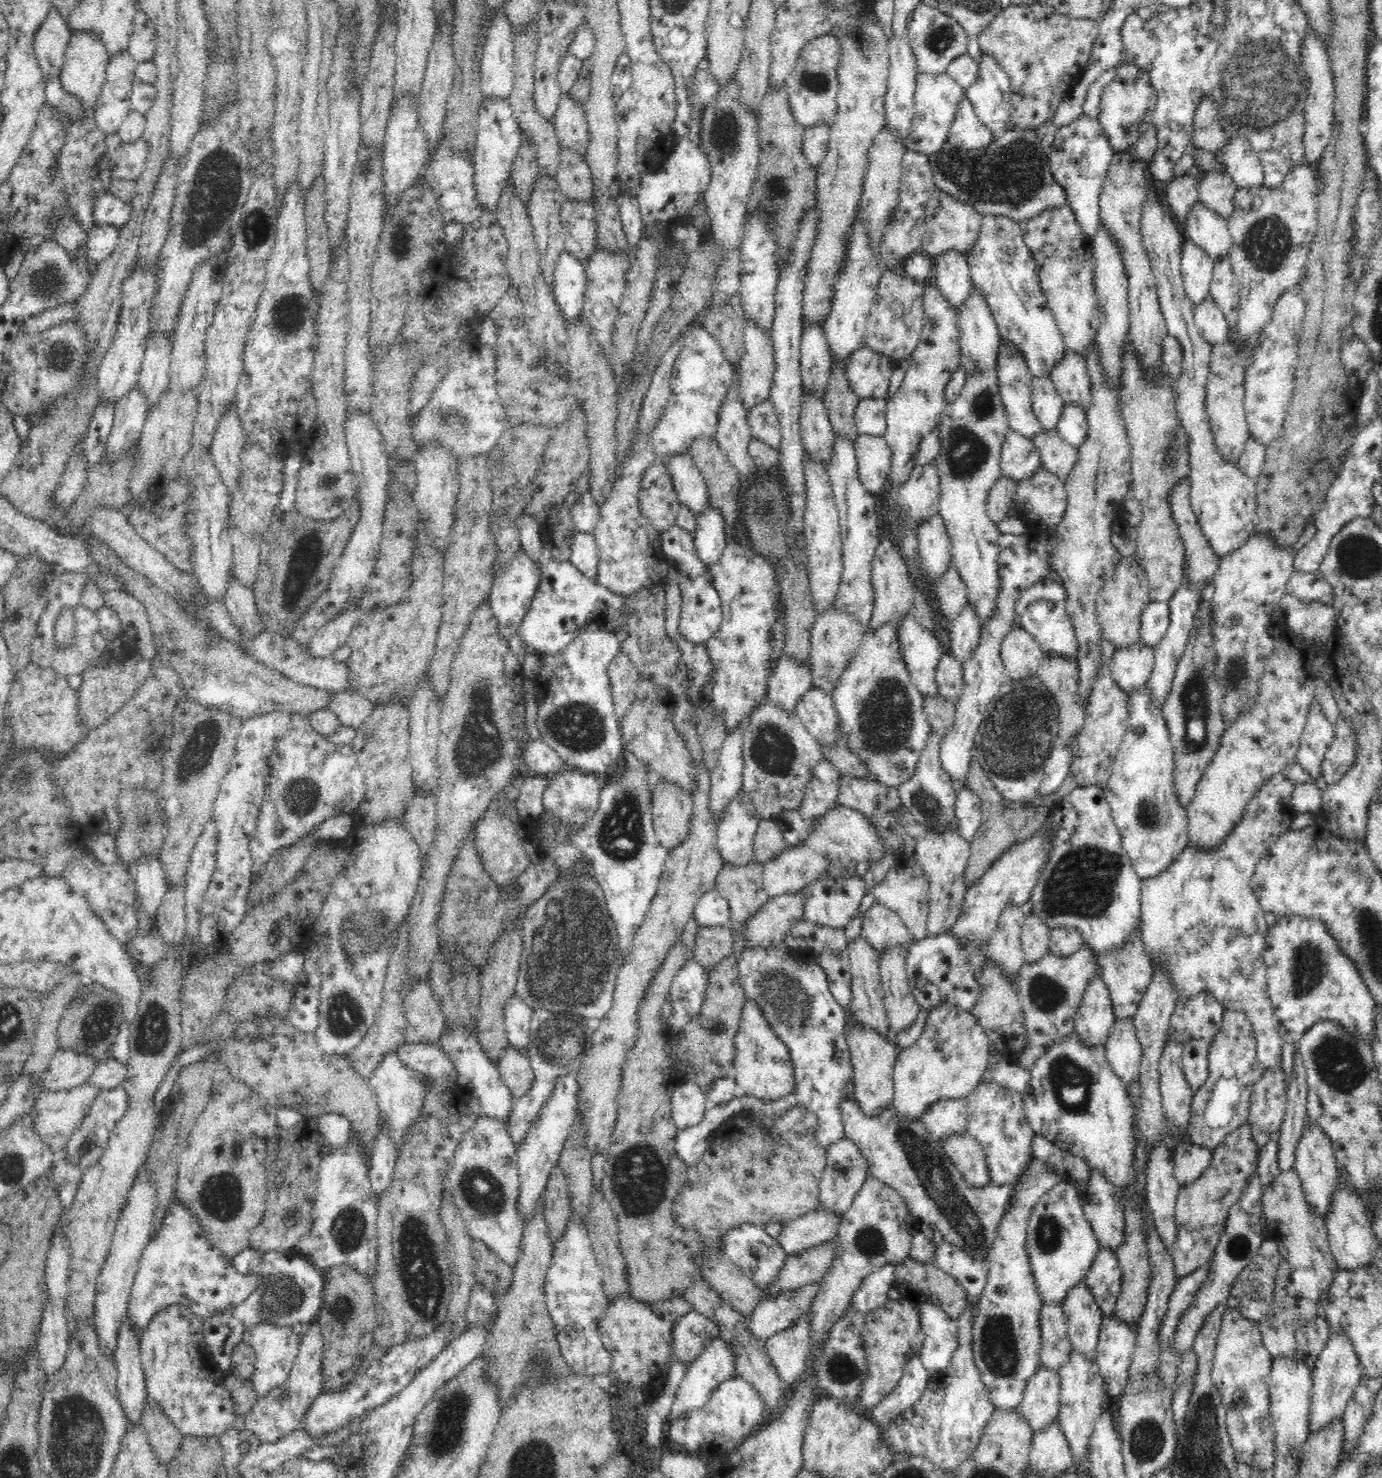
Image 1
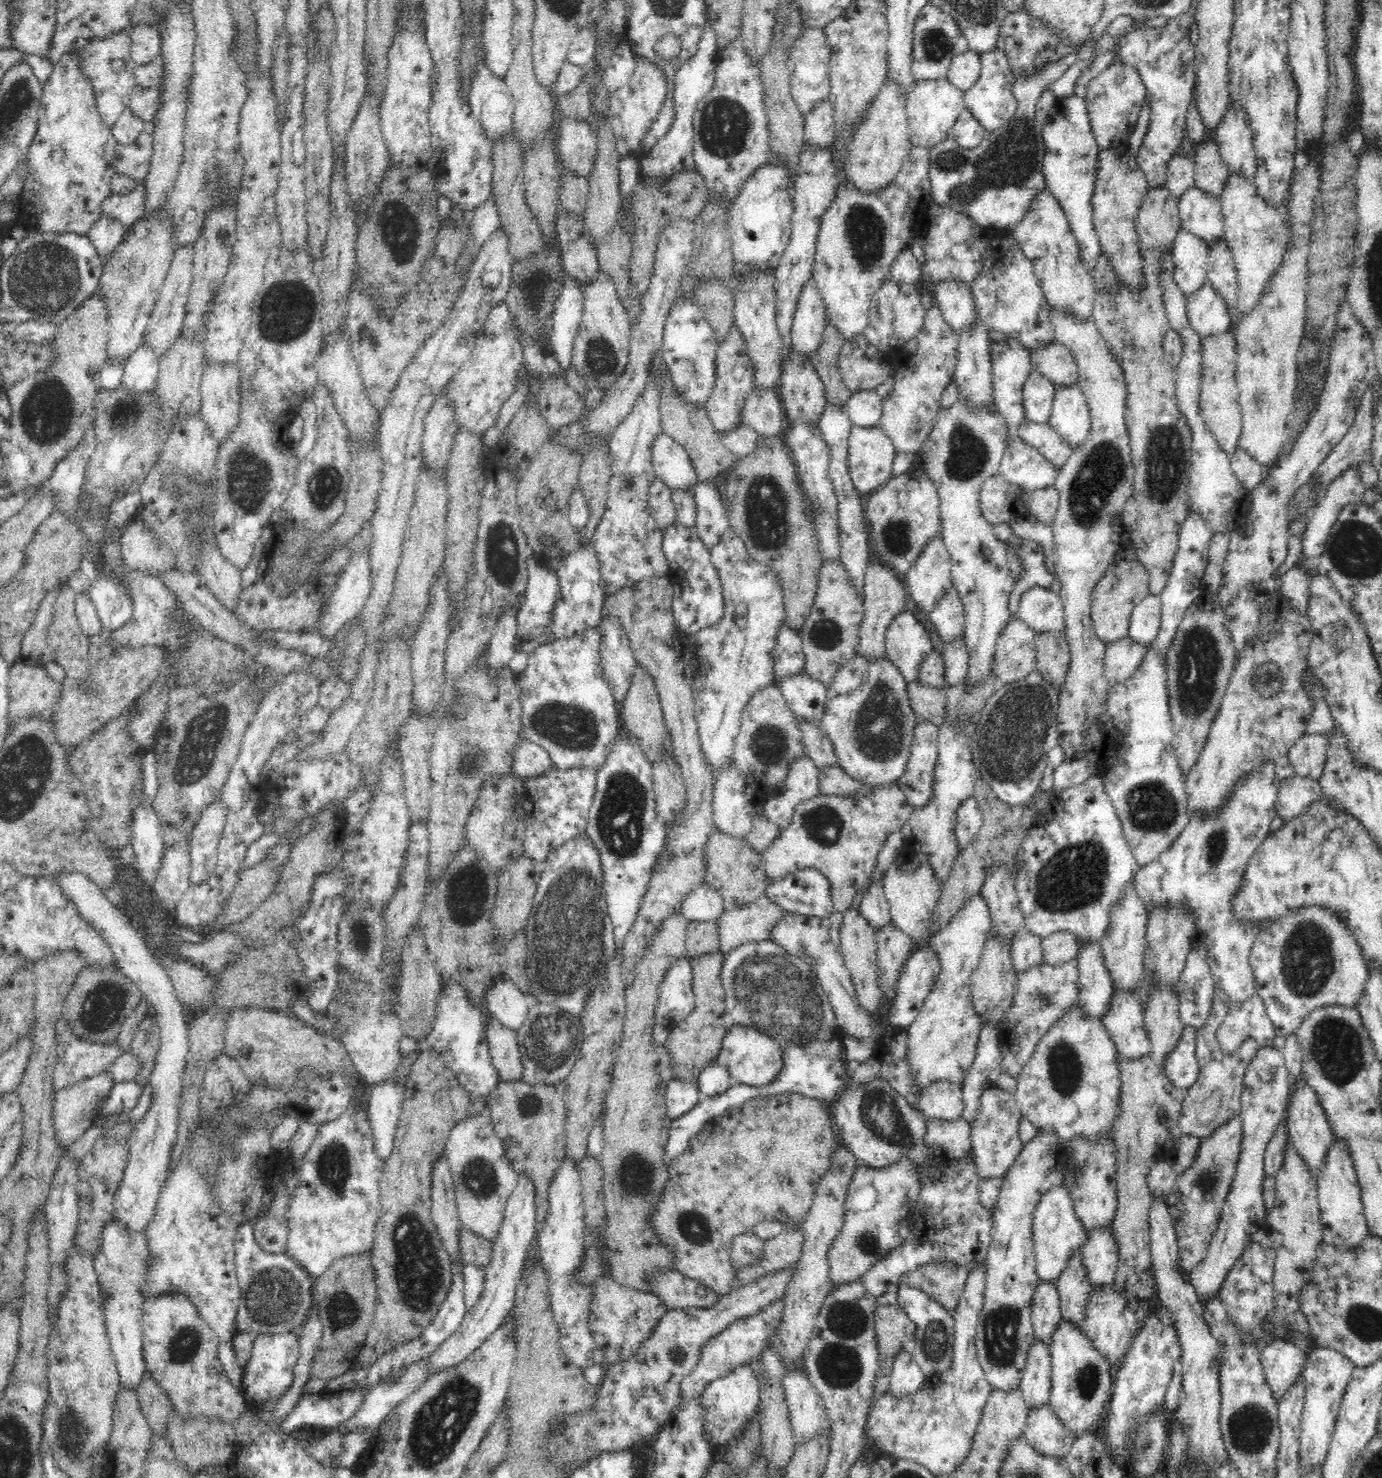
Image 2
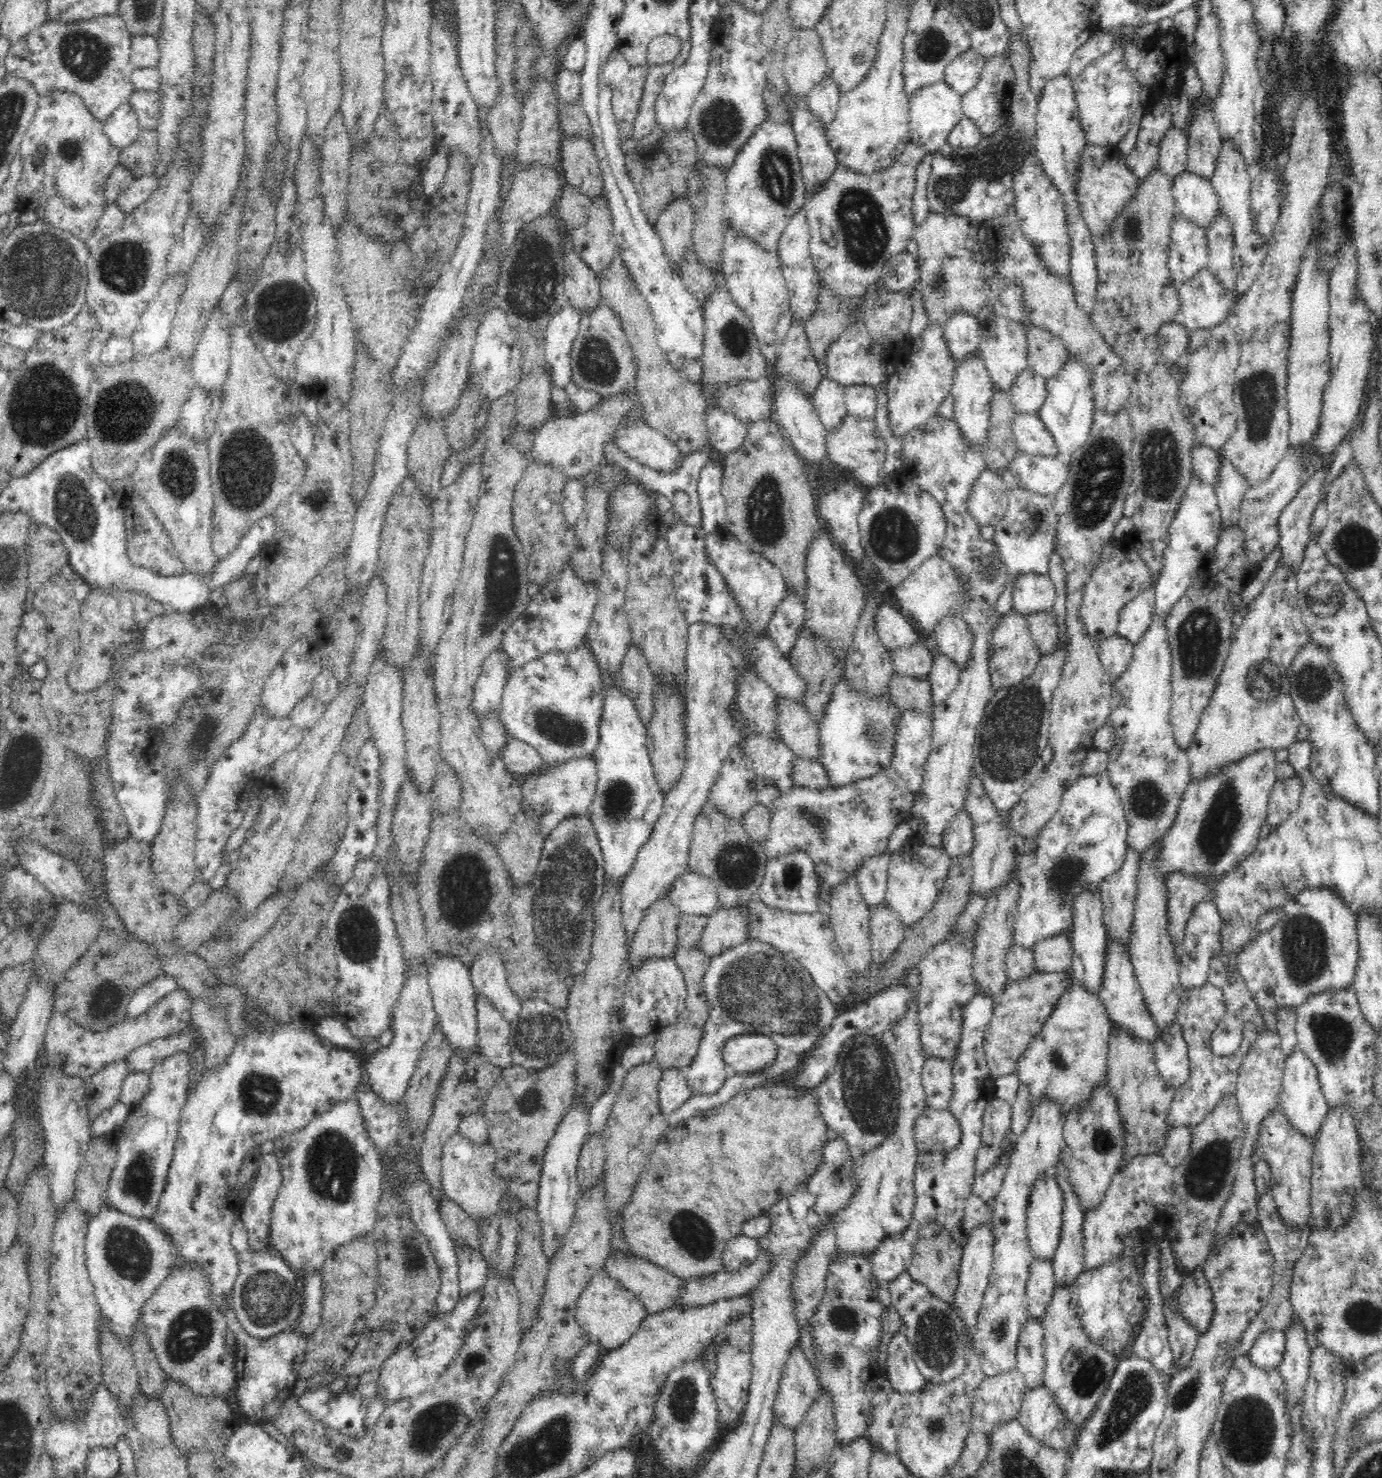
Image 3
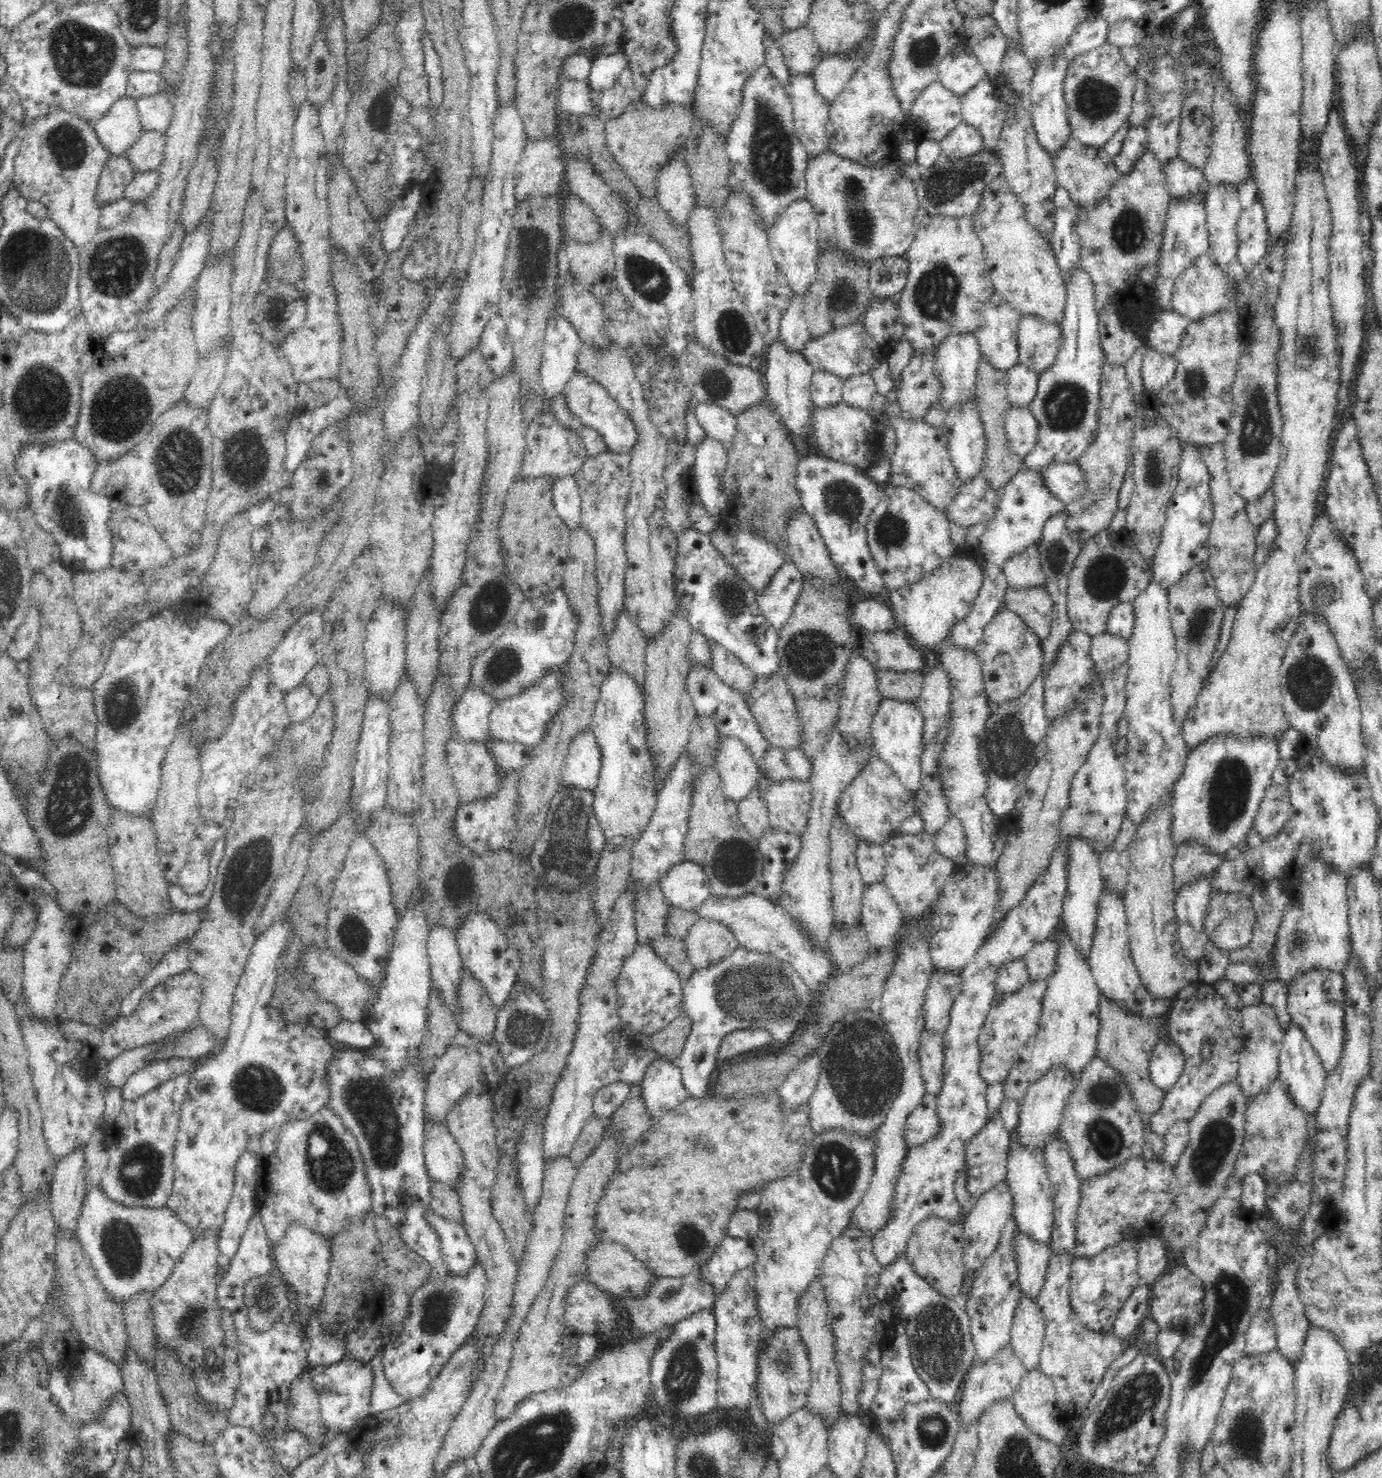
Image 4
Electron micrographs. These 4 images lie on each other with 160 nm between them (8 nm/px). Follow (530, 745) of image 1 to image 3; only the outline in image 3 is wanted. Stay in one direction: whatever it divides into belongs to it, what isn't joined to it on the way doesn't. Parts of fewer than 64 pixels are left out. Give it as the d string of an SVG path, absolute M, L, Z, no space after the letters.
M513 737L504 745L500 757L509 772L527 777L547 766L540 753L533 746Z

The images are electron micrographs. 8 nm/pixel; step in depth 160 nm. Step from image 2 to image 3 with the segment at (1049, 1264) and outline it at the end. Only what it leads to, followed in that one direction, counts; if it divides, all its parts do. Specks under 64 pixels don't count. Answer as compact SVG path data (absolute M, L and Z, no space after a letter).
M1040 1177L1031 1186L1027 1210L1027 1237L1033 1255L1051 1260L1058 1250L1064 1197L1054 1177Z

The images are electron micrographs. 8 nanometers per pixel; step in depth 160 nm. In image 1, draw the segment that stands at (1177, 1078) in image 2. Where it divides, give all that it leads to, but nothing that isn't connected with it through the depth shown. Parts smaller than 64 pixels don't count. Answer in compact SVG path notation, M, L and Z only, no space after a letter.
M1188 1040L1183 1046L1182 1070L1192 1090L1197 1091L1208 1078L1210 1042Z

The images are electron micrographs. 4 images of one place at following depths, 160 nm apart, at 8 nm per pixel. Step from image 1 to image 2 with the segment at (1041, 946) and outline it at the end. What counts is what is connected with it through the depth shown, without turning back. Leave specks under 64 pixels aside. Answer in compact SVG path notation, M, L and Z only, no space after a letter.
M1025 926L1018 929L1011 942L1011 957L1014 971L1022 972L1043 962L1042 938L1038 938Z

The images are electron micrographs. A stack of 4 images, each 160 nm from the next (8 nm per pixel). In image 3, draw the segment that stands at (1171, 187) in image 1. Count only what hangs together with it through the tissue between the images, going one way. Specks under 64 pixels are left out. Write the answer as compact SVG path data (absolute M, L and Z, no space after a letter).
M1174 125L1170 126L1160 140L1159 169L1172 180L1187 170L1188 138L1187 132Z

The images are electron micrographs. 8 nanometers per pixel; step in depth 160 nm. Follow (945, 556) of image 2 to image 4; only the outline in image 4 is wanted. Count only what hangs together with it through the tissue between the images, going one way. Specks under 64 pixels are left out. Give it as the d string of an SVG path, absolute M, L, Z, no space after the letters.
M969 558L952 559L918 582L890 591L890 608L914 646L937 650L950 636L954 626L972 610L982 583L980 564Z

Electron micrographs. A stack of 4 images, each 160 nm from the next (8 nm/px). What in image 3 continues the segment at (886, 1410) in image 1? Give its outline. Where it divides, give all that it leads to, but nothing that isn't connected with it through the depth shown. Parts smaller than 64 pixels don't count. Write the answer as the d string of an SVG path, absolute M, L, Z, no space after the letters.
M904 1330L898 1331L889 1342L885 1376L890 1382L890 1389L900 1394L914 1393L927 1385L928 1380L918 1370Z

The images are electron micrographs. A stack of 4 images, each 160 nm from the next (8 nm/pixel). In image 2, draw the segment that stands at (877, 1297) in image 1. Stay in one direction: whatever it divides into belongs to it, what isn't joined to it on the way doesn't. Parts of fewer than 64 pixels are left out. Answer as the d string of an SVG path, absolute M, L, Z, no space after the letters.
M973 1153L967 1157L939 1163L941 1173L933 1179L919 1179L920 1198L912 1206L912 1227L921 1231L912 1231L902 1246L876 1262L862 1277L864 1289L873 1297L882 1296L890 1286L900 1284L907 1272L916 1270L930 1261L948 1261L956 1263L968 1272L987 1260L993 1228L993 1211L986 1209L978 1198L979 1182Z

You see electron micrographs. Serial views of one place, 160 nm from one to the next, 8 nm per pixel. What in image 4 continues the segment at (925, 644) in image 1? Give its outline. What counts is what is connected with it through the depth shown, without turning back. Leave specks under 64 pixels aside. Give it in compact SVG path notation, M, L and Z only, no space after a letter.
M862 598L853 608L850 608L849 618L853 624L857 624L871 634L894 632L900 628L891 608L874 599Z

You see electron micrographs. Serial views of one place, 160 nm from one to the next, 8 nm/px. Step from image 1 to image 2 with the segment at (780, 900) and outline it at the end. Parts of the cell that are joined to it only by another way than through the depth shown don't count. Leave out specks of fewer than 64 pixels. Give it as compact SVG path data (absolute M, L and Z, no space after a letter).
M765 894L740 908L725 910L717 918L719 951L724 955L747 942L769 938L771 930L786 914Z

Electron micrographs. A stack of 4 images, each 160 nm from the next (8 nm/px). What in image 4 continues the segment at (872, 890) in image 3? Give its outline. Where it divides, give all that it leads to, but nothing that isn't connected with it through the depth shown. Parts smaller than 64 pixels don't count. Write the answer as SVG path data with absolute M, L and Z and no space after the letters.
M857 841L856 860L865 885L883 881L887 860L880 844Z

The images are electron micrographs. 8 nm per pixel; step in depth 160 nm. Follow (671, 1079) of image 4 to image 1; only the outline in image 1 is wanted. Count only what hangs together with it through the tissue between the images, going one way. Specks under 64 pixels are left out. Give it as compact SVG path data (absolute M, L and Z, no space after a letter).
M684 1077L672 1095L672 1119L677 1129L685 1129L702 1122L708 1107L705 1093L693 1080Z

